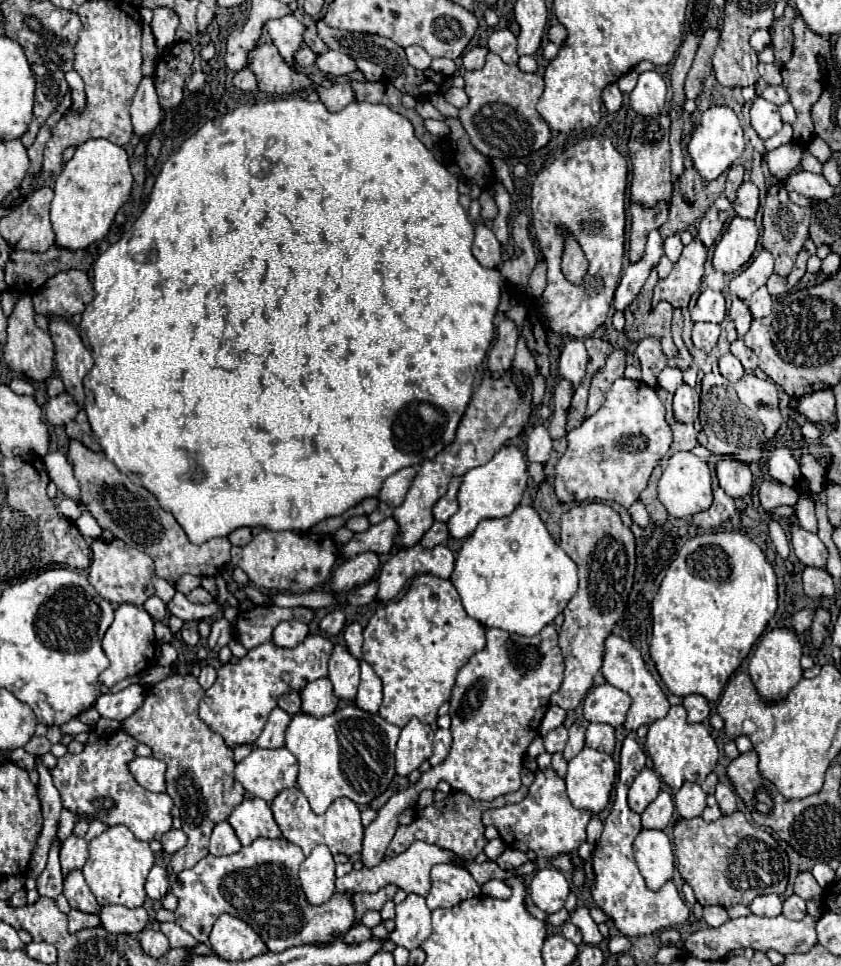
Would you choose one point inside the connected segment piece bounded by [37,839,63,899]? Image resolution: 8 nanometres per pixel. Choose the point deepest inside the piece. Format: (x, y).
(50, 883)

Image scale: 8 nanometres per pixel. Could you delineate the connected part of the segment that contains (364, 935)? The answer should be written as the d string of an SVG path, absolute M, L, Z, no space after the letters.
M363 923L357 925L357 927L351 927L351 929L345 933L345 937L343 937L343 941L347 941L347 943L367 941L367 939L371 939L371 929L367 929Z

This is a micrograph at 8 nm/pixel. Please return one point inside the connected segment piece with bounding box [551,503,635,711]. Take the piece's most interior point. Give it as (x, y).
(593, 535)

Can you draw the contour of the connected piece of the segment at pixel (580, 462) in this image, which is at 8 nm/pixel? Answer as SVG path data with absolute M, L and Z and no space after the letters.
M625 377L613 383L603 407L595 415L585 419L579 427L569 431L565 437L569 445L565 455L559 459L555 467L557 471L555 493L565 503L599 499L599 501L615 501L615 503L621 503L623 507L633 505L639 499L641 491L647 487L651 471L661 461L661 457L669 451L669 445L671 445L671 429L665 421L665 407L659 401L655 389L645 385L643 381L633 381Z

